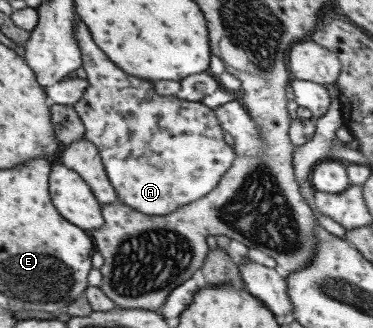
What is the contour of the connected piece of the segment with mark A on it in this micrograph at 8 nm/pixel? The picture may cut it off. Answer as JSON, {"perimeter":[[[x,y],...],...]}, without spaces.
{"perimeter":[[[81,19],[74,22],[74,28],[75,43],[81,53],[81,67],[88,85],[81,100],[72,108],[84,126],[82,138],[97,147],[103,170],[117,198],[141,214],[156,217],[172,213],[213,190],[236,157],[232,147],[222,139],[222,128],[214,112],[200,102],[156,94],[153,82],[127,76],[117,66],[113,66],[113,62],[109,62],[107,56],[93,44]]]}

